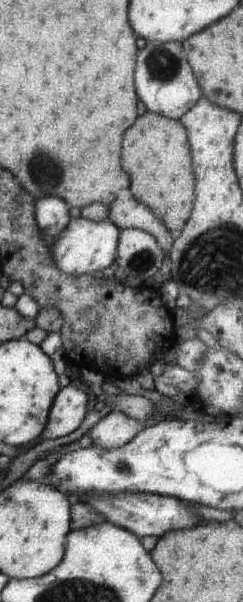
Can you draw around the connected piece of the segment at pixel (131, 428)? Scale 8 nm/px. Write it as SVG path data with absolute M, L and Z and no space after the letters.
M112 410L101 417L86 433L92 445L103 450L111 450L130 441L141 429L142 426L134 418Z

